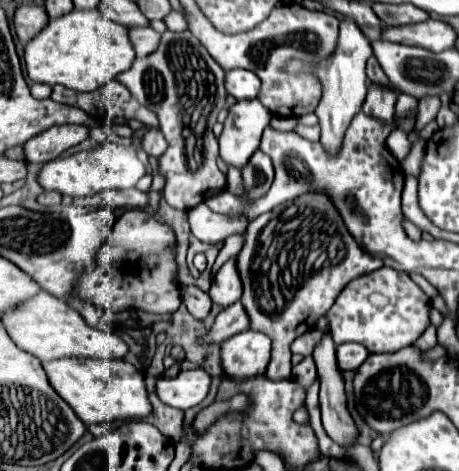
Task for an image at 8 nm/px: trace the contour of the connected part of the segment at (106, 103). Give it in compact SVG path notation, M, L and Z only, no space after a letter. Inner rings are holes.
M115 79L90 94L80 94L80 92L74 92L64 86L54 86L50 98L60 104L82 108L82 110L90 112L91 116L104 116L108 120L119 117L128 118L128 120L136 118L136 120L144 122L146 126L158 128L156 114L152 110L148 110L146 106L138 104L138 100L132 98L128 88L124 88Z

